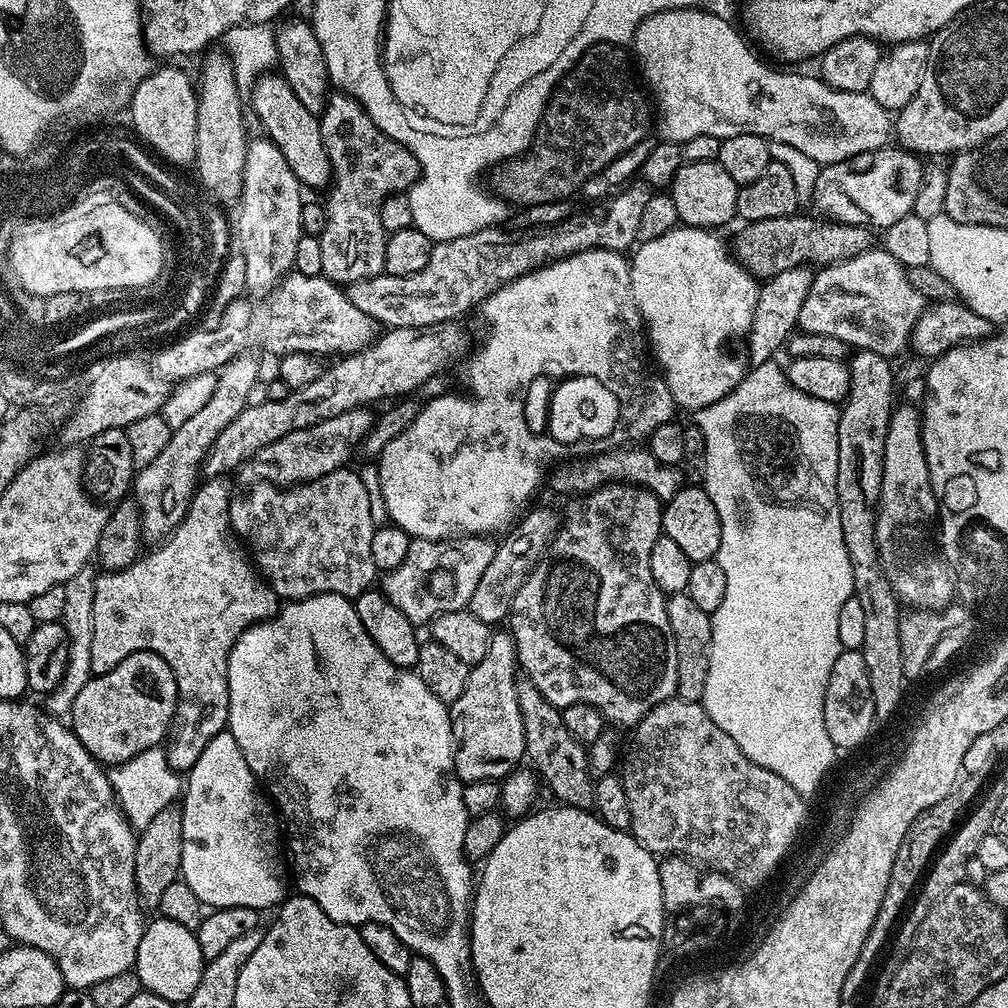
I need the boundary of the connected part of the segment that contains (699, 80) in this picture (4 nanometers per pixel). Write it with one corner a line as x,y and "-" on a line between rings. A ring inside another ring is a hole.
675,8
672,11
660,11
658,14
650,15
639,24
635,31
632,43
632,52
640,64
644,64
646,76
654,88
651,101
654,111
654,128
658,130
661,141
689,141
696,137
717,137
721,141
726,137
734,137
737,134
758,134
769,142
788,144
803,154
812,158
821,166
833,164
834,162
845,161
846,158
856,157
858,154
873,152
876,149
884,148
894,136
894,120
887,108
884,108
874,101
874,98
865,92
848,92
832,89
817,75
800,74
798,72
776,71
766,63
762,62
755,52
744,42
741,34
730,24
727,17
715,15
699,8

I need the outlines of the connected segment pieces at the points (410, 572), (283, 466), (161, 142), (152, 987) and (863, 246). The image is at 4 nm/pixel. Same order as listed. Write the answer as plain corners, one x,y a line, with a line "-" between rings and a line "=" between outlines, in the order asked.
462,536
451,542
446,540
418,540
413,539
410,550
406,550
406,562
394,570
383,573
382,591
410,622
417,626
427,625
438,614
447,612
463,612
468,607
470,597
473,596
478,581
486,571
486,566
490,566
496,553
497,541
487,536
=
367,407
346,410
334,418
326,418
309,428
294,430
278,442
270,442
258,454
254,454
247,464
243,465
244,480
248,486
257,482
267,482
277,486
304,484
308,480
317,480
349,463
352,451
364,443
364,435
372,429
374,416
=
160,68
149,71
132,89
126,111
132,115
132,128
147,147
164,152
178,166
195,165
198,134
197,85
180,68
=
163,918
149,919
144,925
142,942
138,942
138,954
134,971
140,979
143,991
158,998
166,998
173,1006
187,1005
194,994
198,982
202,979
202,970
206,963
202,946
198,946
195,931
179,922
170,922
=
797,214
786,218
766,218
762,222
745,223
736,236
734,256
751,276
766,281
791,267
827,266
849,260
873,247
871,227
864,224
837,224
822,218
811,220

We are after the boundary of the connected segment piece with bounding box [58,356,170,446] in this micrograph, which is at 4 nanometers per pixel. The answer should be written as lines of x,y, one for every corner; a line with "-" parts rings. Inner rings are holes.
116,356
100,368
100,373
88,384
80,405
69,411
67,420
59,429
58,435
68,446
80,446
91,442
102,430
111,428
127,429
138,418
157,415
163,409
170,391
169,381
157,376
136,356

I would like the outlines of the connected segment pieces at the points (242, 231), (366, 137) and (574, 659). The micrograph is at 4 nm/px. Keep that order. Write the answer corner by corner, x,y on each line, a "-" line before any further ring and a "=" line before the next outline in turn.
267,138
249,139
246,170
242,170
242,194
238,201
240,213
234,220
234,240
240,243
239,255
246,258
245,289
271,290
293,271
294,253
302,235
302,185
294,178
282,150
=
329,91
318,119
322,146
326,146
332,167
332,183
326,189
328,200
324,204
326,230
319,236
322,275
334,284
347,286
384,272
388,236
380,217
382,202
387,196
407,193
420,178
420,163
406,146
382,134
357,100
342,91
=
623,482
608,484
576,499
580,500
569,506
565,516
563,513
562,523
557,527
546,551
536,563
535,570
528,575
526,582
522,582
518,594
514,594
506,628
516,644
518,664
523,675
538,689
542,698
546,698
546,702
561,710
575,704
589,704
600,712
609,725
617,724
612,726
631,730
647,712
654,710
654,706
676,696
678,682
678,650
674,646
670,622
666,618
666,596
654,582
654,576
650,574
650,550
654,550
654,542
658,542
662,534
662,502
648,489
637,488
634,484

